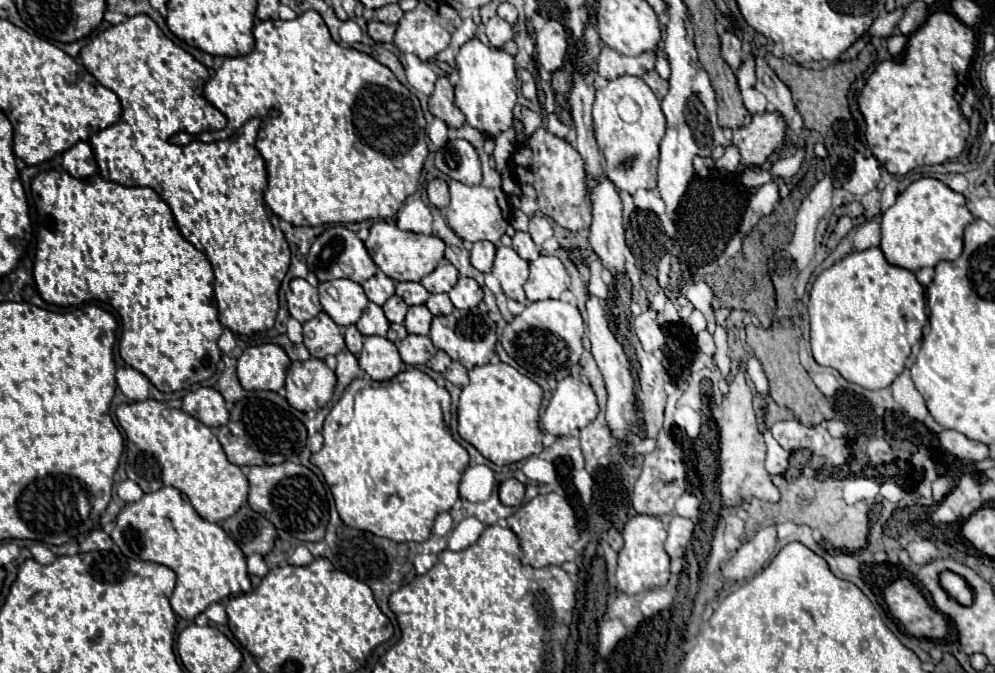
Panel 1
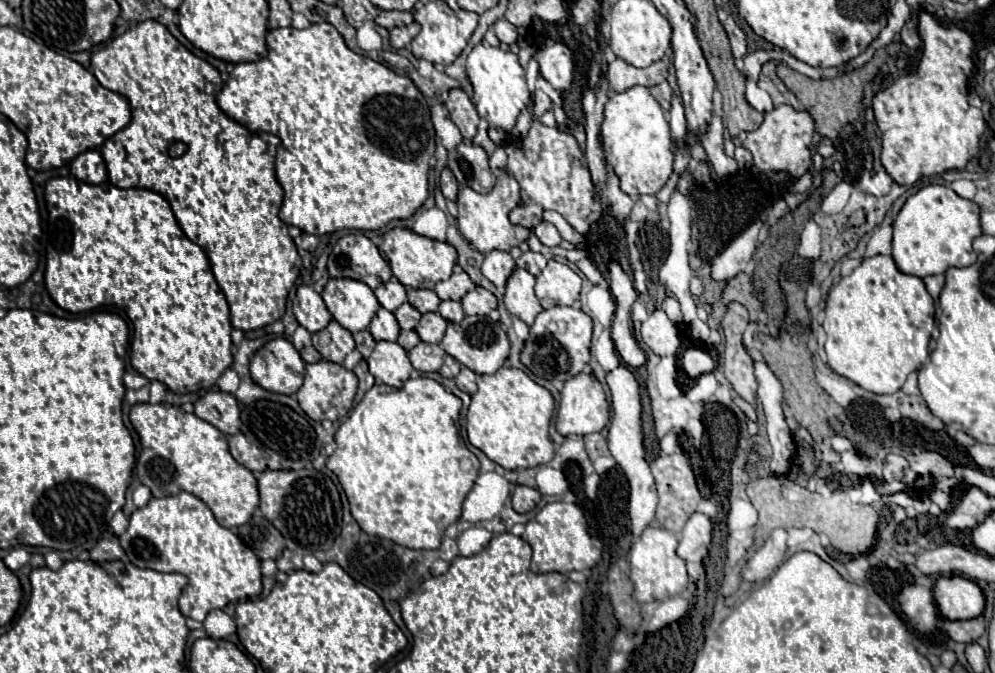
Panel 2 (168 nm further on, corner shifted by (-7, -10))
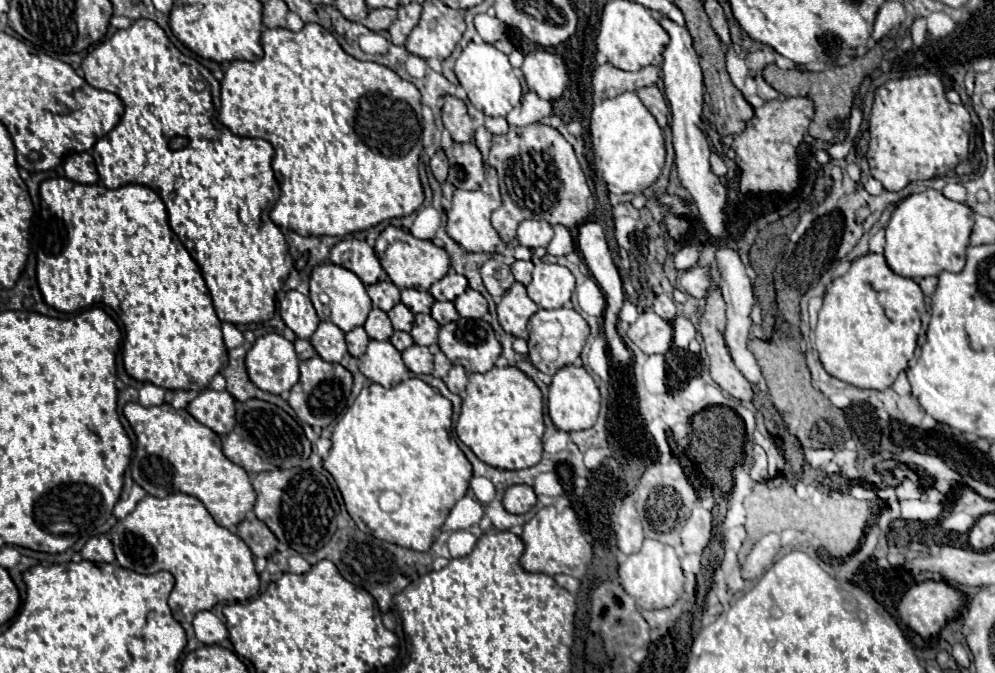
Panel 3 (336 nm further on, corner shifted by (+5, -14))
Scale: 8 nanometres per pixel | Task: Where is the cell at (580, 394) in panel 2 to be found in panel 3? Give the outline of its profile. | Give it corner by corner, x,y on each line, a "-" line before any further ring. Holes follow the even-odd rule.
564,366
560,372
552,376
550,394
548,394
548,412
558,430
574,432
574,430
586,430
592,428
600,410
600,394
598,386
592,380
592,376
586,372
584,366

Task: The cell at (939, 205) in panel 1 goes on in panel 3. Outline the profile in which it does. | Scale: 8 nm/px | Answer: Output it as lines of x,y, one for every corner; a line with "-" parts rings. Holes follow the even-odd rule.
928,188
908,196
898,204
886,226
884,256
888,266
906,278
938,276
940,272
960,272
966,264
966,248
976,214
966,204
948,200
942,192

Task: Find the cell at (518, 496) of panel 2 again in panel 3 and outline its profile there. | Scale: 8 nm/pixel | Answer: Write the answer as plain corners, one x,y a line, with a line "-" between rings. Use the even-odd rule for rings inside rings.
516,484
510,486
504,494
504,508
512,514
526,514
528,510
534,508
534,504
536,504
536,494
532,486

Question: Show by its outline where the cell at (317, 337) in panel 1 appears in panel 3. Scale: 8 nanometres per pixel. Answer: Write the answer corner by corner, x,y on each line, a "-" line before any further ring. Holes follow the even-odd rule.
320,322
310,342
326,362
340,362
348,354
344,332
332,322

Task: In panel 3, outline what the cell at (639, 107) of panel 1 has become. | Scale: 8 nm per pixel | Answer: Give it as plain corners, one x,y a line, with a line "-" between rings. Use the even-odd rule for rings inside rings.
624,92
616,98
594,104
590,118
590,134
594,166
602,172
610,192
640,194
658,180
666,156
664,132
634,92

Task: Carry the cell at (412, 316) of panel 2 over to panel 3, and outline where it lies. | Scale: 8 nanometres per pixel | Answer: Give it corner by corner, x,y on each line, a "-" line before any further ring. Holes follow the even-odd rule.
402,302
396,304
396,306
388,312
388,318
390,318
394,330
404,330
404,332
410,332
410,330
412,330
414,314
412,314

